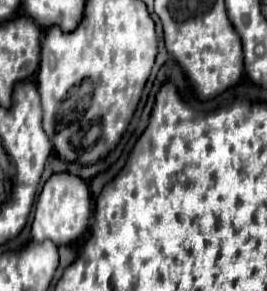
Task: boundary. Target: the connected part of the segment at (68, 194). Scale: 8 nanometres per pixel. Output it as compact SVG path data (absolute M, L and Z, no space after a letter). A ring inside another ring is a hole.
M56 172L52 174L44 186L42 192L36 200L36 210L34 210L34 222L32 222L32 238L34 242L44 242L52 240L54 244L70 244L88 226L90 218L90 188L88 182L82 180L76 174L70 172Z

